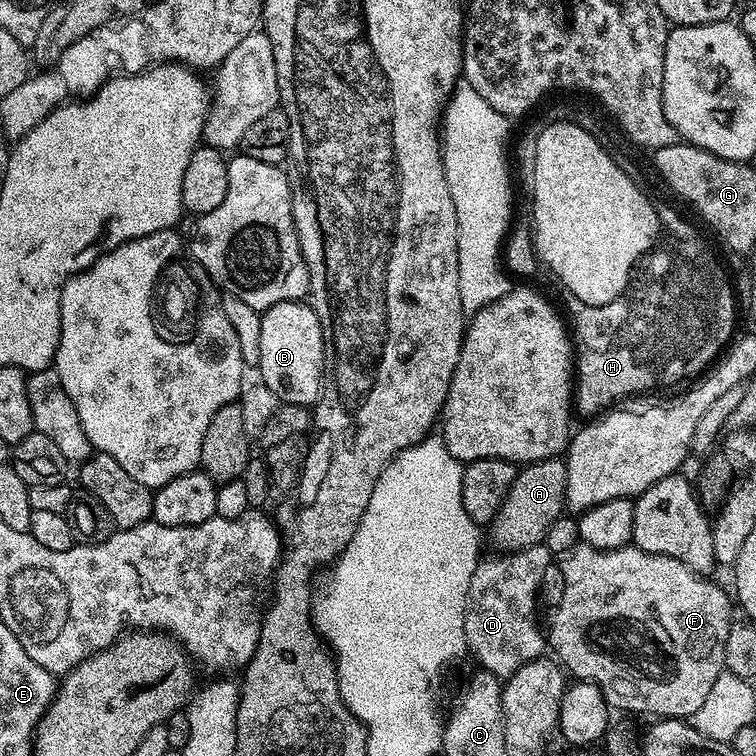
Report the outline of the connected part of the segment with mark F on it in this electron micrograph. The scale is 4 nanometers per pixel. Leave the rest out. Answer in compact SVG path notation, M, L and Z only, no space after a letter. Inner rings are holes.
M577 546L563 557L564 565L560 568L560 576L564 579L564 589L560 592L560 603L552 616L552 629L547 629L546 640L554 653L555 659L569 673L572 672L577 681L589 680L596 684L598 690L606 698L609 709L621 708L624 712L645 712L648 718L687 719L692 717L710 694L714 681L725 671L725 646L729 626L734 619L731 597L707 577L691 571L677 559L664 556L658 552L647 552L635 546L615 548L614 550L597 550L587 546Z

